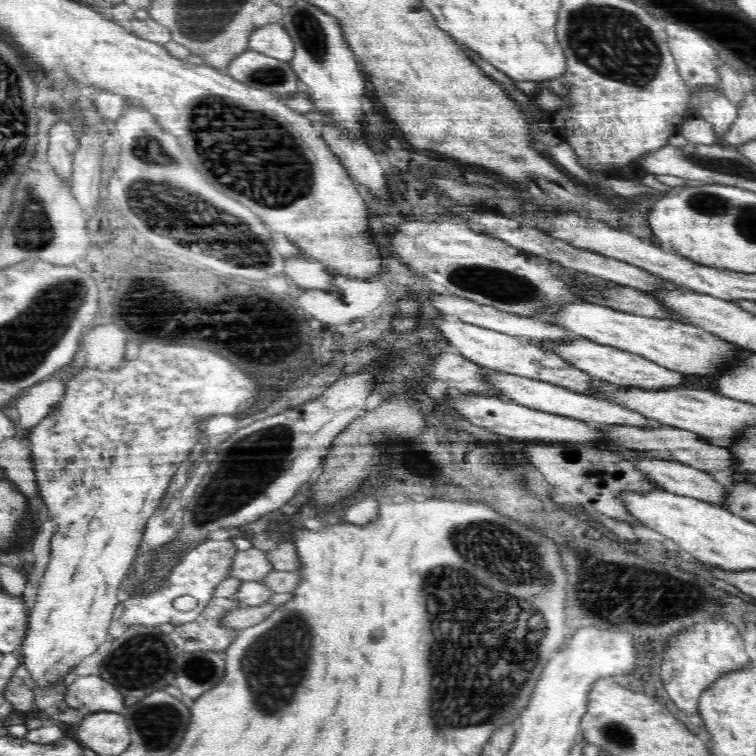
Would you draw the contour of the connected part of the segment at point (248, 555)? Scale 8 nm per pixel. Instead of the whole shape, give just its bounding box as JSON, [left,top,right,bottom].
[229,547,273,581]

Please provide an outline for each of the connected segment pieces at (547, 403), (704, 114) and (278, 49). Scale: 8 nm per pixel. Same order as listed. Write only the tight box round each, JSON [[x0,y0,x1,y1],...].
[[484,370,662,428],[697,88,738,138],[249,23,295,62]]

